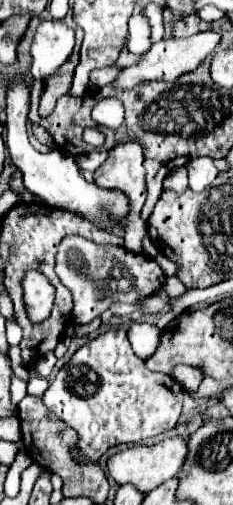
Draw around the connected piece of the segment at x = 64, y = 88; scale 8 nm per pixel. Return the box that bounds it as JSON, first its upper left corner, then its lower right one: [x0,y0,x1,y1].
[38,27,84,118]

